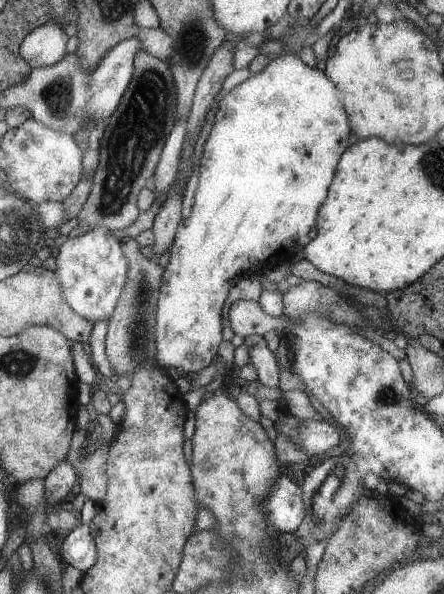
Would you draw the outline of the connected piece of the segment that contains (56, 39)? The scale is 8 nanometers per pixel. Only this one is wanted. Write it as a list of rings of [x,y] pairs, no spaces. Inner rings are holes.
[[[48,21],[24,37],[19,55],[32,68],[52,66],[66,54],[68,39],[62,26],[58,26],[54,21]]]

